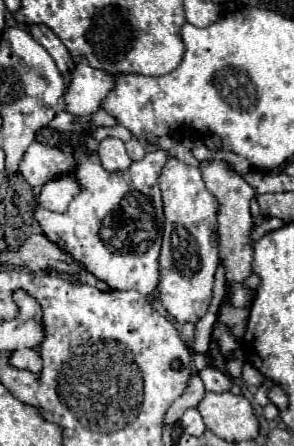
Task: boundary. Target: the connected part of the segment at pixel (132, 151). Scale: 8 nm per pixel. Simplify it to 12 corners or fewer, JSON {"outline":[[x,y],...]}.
{"outline":[[136,138],[126,142],[132,160],[142,160],[144,144]]}

